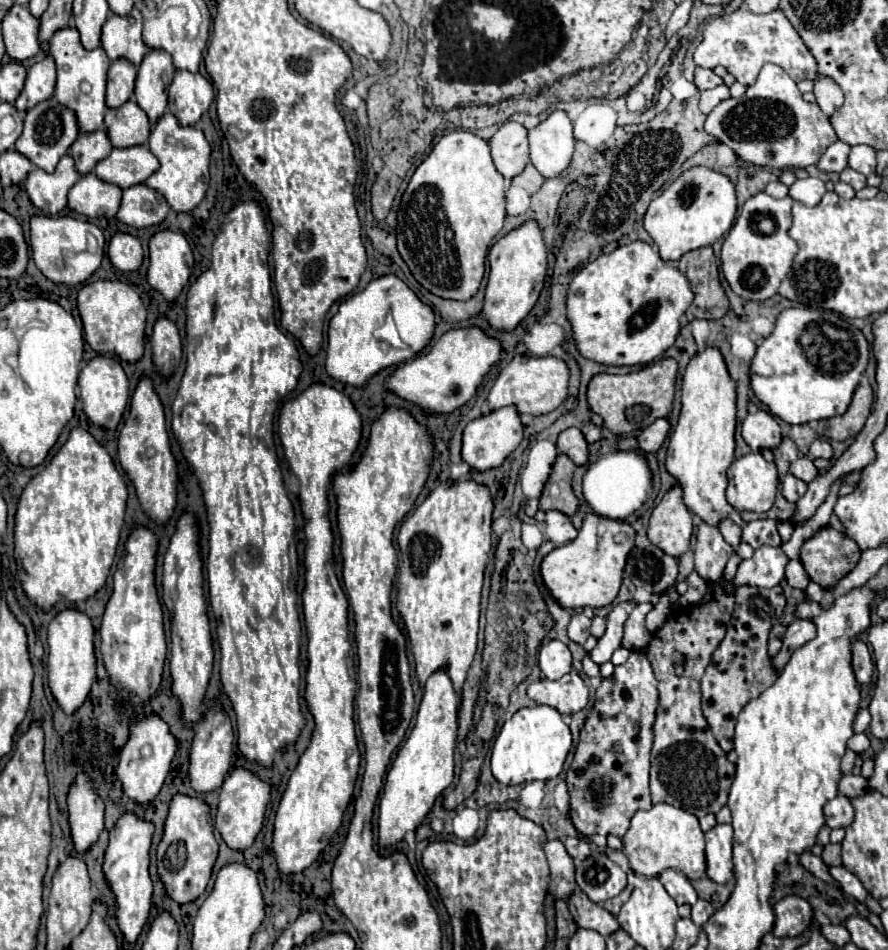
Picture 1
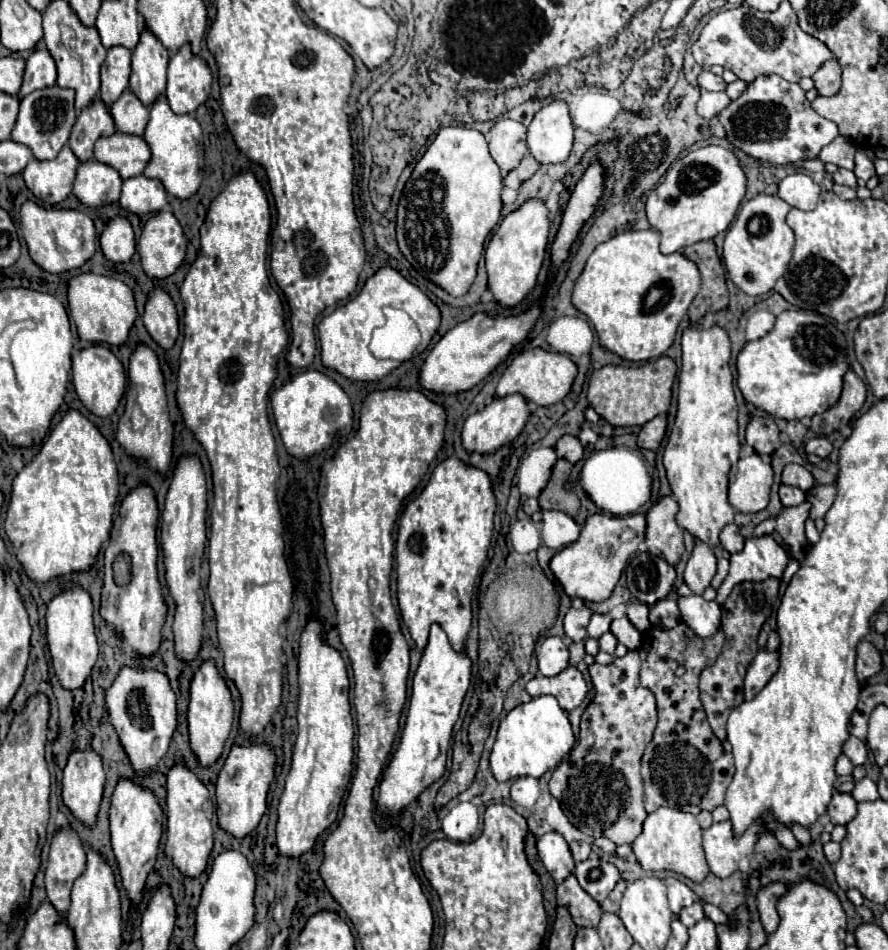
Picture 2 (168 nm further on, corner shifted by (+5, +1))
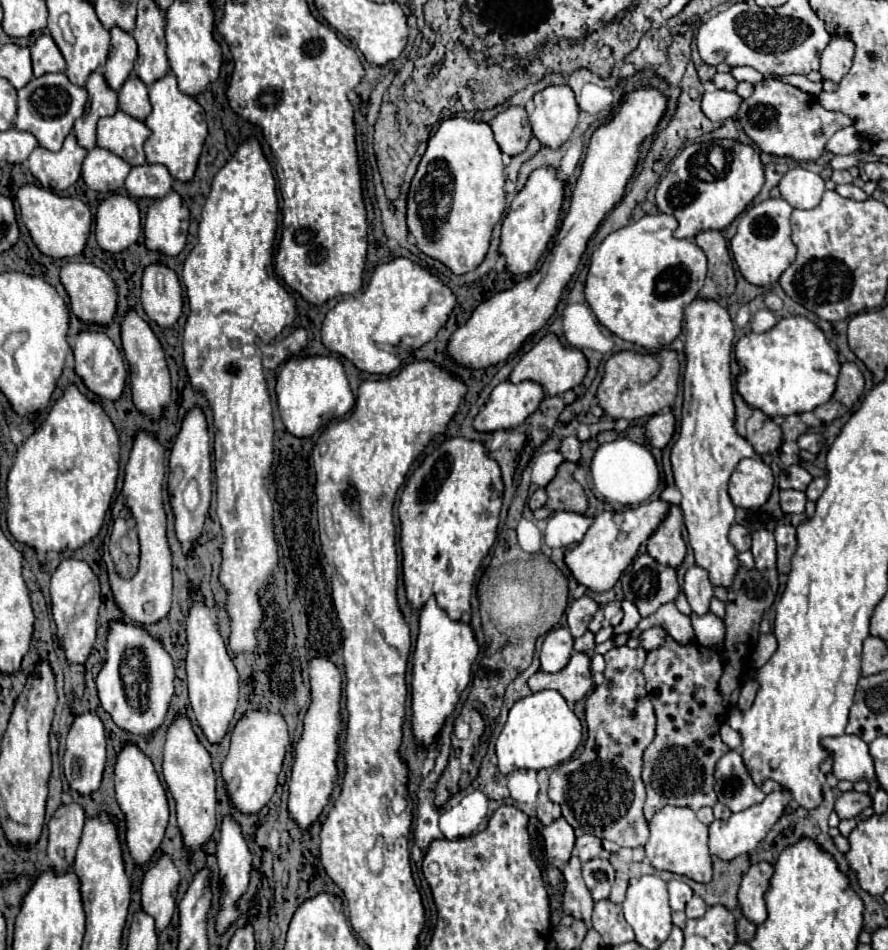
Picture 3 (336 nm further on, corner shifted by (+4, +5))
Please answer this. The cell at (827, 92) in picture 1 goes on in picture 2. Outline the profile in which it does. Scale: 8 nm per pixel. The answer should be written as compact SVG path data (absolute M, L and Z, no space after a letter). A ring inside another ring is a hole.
M829 60L813 74L815 88L819 96L835 96L841 88L841 70L837 68L837 60Z

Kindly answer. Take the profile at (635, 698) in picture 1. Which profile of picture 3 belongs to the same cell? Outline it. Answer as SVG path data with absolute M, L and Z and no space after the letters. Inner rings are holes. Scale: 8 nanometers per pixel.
M616 646L608 654L604 654L606 670L604 670L604 684L596 686L594 694L586 700L586 726L588 726L588 740L584 744L584 750L578 758L572 758L568 762L562 762L554 768L550 774L550 788L548 796L552 802L562 806L562 816L566 822L582 832L596 834L596 818L602 822L602 838L616 842L618 846L638 848L648 842L648 822L642 814L642 804L646 800L646 790L640 778L642 770L642 754L648 748L648 744L654 740L656 730L656 716L652 702L648 698L648 692L644 688L644 674L642 666L646 662L646 650L644 648L628 648L628 646Z

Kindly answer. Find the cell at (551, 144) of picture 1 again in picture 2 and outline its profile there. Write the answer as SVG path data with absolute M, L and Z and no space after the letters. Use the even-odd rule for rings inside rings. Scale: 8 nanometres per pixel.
M563 100L549 102L535 114L527 128L531 156L541 166L565 162L573 146L573 130L567 104Z

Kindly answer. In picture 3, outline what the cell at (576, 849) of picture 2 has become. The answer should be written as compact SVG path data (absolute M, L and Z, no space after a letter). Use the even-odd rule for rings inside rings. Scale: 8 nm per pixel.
M582 834L576 838L576 850L580 854L580 860L588 862L592 858L598 858L598 854L603 850L602 842L594 835Z

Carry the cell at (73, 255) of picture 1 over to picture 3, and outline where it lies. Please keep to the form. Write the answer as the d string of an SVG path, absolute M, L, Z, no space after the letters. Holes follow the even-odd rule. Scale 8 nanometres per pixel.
M24 184L18 190L16 198L20 202L20 218L26 224L40 252L52 258L70 258L70 256L78 256L84 250L90 234L92 214L82 200L70 196L58 196L52 190L46 190L36 184Z

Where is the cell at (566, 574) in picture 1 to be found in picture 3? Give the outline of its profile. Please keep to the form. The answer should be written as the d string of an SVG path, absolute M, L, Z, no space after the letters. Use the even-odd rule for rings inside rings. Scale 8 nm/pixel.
M652 500L640 504L638 508L628 508L622 512L622 520L616 524L616 512L602 512L594 518L594 524L588 528L584 540L566 552L566 564L574 578L594 592L610 590L626 566L634 560L642 542L650 538L650 534L660 526L660 522L668 516L672 504L664 500Z

